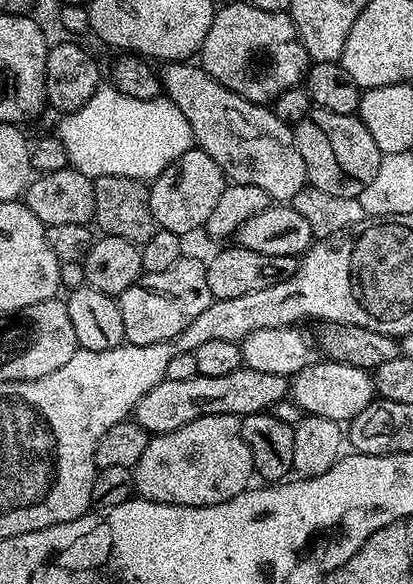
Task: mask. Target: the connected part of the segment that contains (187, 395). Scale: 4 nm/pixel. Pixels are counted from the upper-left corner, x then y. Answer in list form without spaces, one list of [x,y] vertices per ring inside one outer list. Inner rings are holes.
[[[241,368],[226,376],[202,376],[197,374],[190,380],[170,380],[165,378],[146,396],[142,396],[134,411],[134,421],[149,435],[155,436],[174,432],[190,420],[202,416],[222,416],[223,414],[262,414],[271,411],[279,404],[290,390],[290,382],[283,374],[258,372]]]

